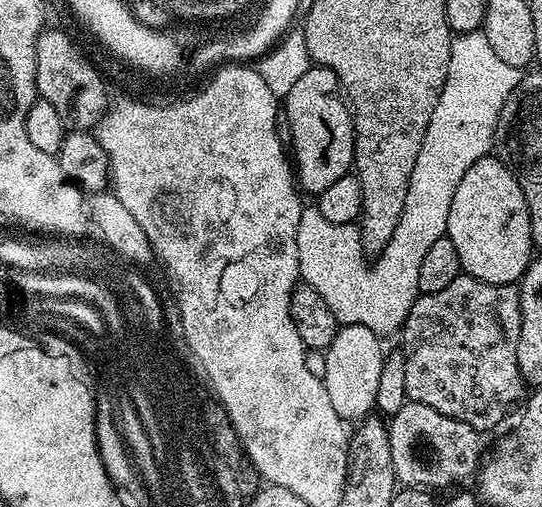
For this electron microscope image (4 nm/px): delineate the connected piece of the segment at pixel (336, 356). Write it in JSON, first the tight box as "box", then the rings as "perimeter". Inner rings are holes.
{"box":[323,324,385,421],"perimeter":[[[360,324],[343,325],[339,328],[325,352],[326,375],[323,379],[328,399],[336,413],[345,421],[358,421],[371,414],[376,399],[377,384],[385,361],[383,342],[377,333]]]}

